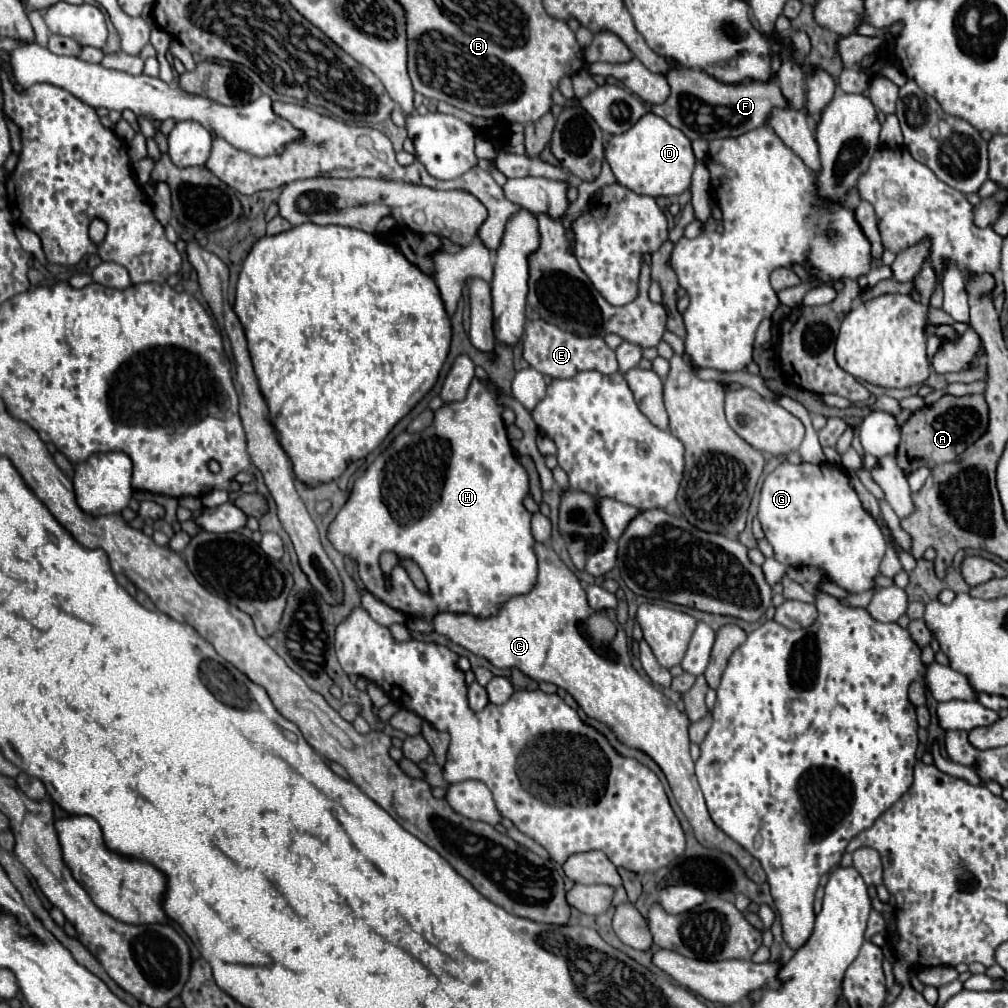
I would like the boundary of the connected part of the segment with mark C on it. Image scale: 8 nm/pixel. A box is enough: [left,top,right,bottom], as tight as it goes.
[433,545,765,883]

